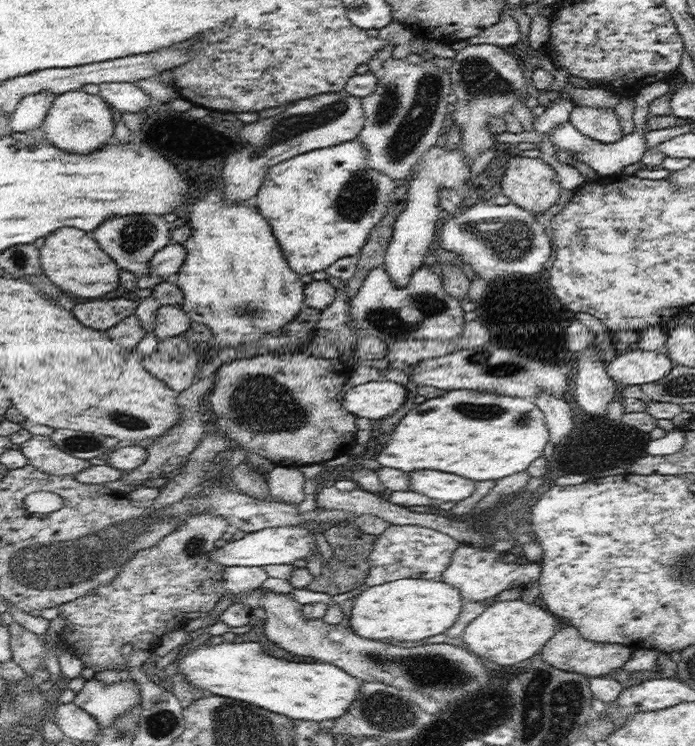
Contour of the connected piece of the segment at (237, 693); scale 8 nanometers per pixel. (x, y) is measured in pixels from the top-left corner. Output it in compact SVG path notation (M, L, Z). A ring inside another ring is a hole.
M224 642L224 644L200 644L187 653L180 652L176 658L179 672L190 684L212 694L246 700L266 710L284 714L288 718L300 718L322 722L336 720L358 696L363 681L350 676L335 664L304 664L288 662L262 652L258 642Z

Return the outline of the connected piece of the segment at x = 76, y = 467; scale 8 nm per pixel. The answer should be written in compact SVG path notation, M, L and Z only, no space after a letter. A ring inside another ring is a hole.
M33 435L16 448L19 448L27 458L28 464L50 475L76 476L78 472L92 467L92 462L76 458L76 456L60 450L51 437L46 435Z

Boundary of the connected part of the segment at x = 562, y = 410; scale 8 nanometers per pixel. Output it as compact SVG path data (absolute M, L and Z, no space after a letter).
M544 391L533 400L544 413L549 430L549 441L554 443L554 446L560 444L568 432L574 428L570 404L563 397L552 398L550 392Z

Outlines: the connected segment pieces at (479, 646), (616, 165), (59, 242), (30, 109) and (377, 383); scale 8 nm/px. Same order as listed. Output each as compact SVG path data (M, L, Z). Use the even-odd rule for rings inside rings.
M521 599L498 601L488 606L464 629L461 636L466 646L480 658L486 658L500 666L514 666L540 654L544 644L557 631L557 617L544 606L524 603Z
M659 80L648 84L640 90L640 92L634 96L635 109L633 112L634 119L634 131L630 134L624 135L620 140L613 143L606 144L599 140L594 140L585 134L582 134L576 127L570 122L564 123L564 125L558 125L556 129L551 131L551 141L556 149L572 151L576 156L577 160L584 162L591 166L598 174L602 176L610 176L623 172L625 166L630 166L635 162L640 162L640 158L644 156L645 148L645 134L648 134L648 123L647 120L651 116L649 111L649 102L666 94L673 90L671 85L666 80Z
M58 228L52 236L46 238L40 250L40 262L44 274L60 286L64 292L72 292L82 298L98 298L106 292L112 292L120 284L120 270L108 254L100 250L96 240L78 228Z
M48 90L22 97L15 111L10 114L10 124L14 131L40 133L44 119L56 97L55 92Z
M380 378L350 388L341 401L344 409L357 417L380 420L388 417L406 402L403 384Z

